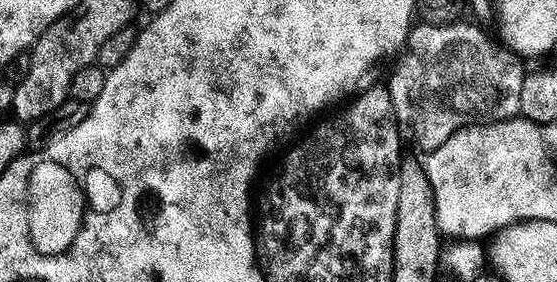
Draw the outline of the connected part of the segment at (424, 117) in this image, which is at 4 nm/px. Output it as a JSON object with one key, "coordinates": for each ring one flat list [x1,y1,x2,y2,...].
{"coordinates":[[466,21,445,25,433,25,420,22,412,26,407,35,403,50,394,60,391,80,385,88,391,94,393,114,400,124,412,123,415,143,423,147,424,152,437,149,449,141,462,127,473,127,485,123,497,123,504,119,513,119,520,114,521,85,525,68,510,50,498,51,487,40,487,35,479,27]]}

